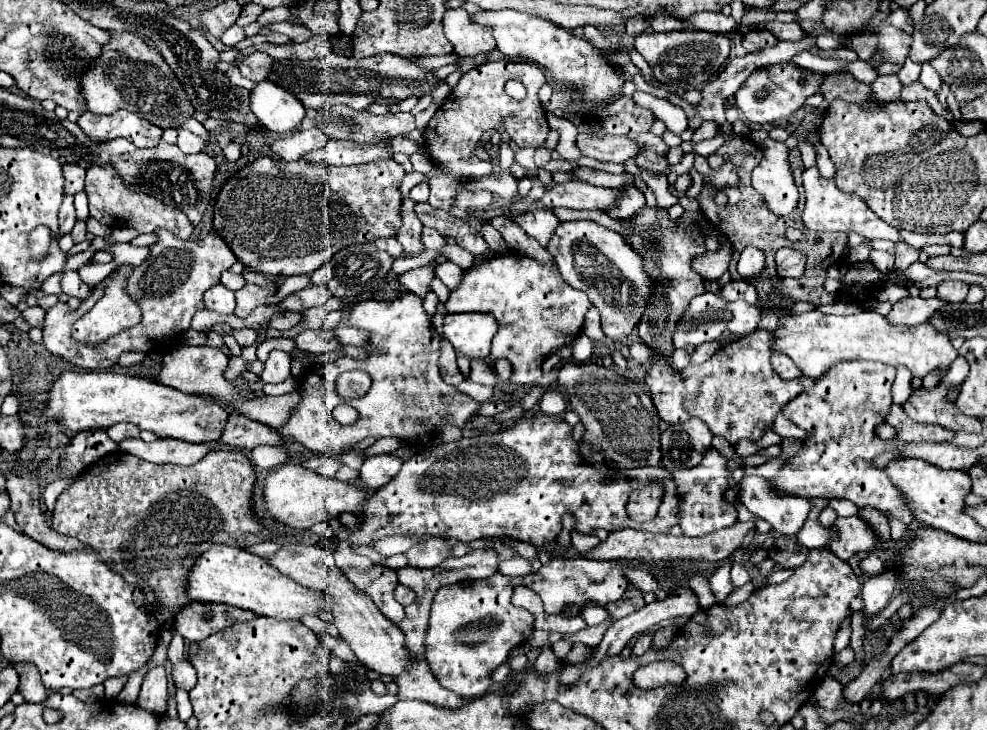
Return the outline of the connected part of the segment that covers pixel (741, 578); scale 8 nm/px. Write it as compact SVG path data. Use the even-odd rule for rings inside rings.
M733 563L731 569L731 581L736 588L751 581L749 574L746 572L742 564Z

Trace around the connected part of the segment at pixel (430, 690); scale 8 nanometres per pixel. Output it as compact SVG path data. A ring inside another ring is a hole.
M285 543L281 551L269 559L269 563L277 567L281 573L285 573L287 577L291 577L293 581L299 581L309 589L333 595L335 603L331 607L331 613L335 615L335 625L337 629L341 629L343 639L349 643L349 647L353 649L353 653L363 665L367 665L369 669L375 669L379 675L395 677L395 683L399 685L398 700L427 701L439 707L461 707L465 703L463 697L439 685L439 681L431 675L425 661L413 661L407 655L403 647L403 641L405 641L403 633L397 629L395 623L387 621L387 617L379 613L379 609L371 601L371 597L367 597L367 593L351 585L351 581L347 581L347 577L339 573L339 567L335 567L335 559L329 549L319 549L317 545Z

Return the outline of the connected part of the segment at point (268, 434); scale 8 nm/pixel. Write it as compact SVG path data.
M231 415L227 427L219 439L225 445L241 447L241 449L255 449L259 445L281 445L283 437L263 423L257 423L243 415Z

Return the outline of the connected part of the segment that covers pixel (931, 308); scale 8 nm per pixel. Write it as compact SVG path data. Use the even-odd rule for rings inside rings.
M905 297L899 303L895 303L887 319L893 325L919 325L919 323L927 323L939 309L943 309L943 305L947 305L947 301L939 297L933 299Z

